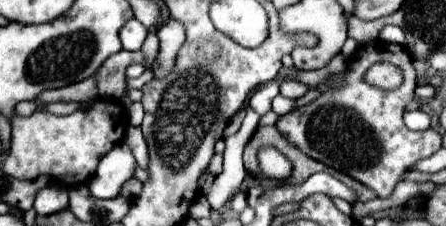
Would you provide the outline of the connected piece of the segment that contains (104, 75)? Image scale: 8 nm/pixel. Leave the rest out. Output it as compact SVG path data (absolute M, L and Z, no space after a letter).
M119 51L113 57L109 57L101 65L101 69L95 73L99 97L103 97L103 99L121 99L123 93L127 91L125 69L133 63L143 63L143 53L141 51L135 51L135 53Z

